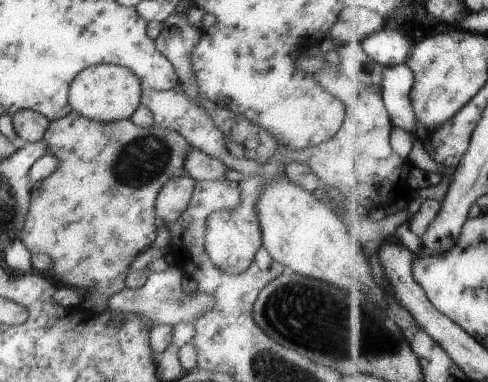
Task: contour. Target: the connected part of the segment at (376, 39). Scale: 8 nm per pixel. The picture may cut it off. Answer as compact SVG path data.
M389 24L383 30L375 32L366 38L358 38L365 50L386 67L404 65L416 42L411 42L405 34L395 30L395 24Z

